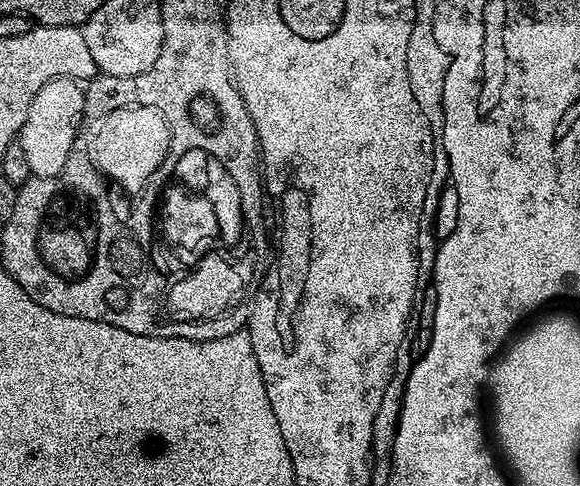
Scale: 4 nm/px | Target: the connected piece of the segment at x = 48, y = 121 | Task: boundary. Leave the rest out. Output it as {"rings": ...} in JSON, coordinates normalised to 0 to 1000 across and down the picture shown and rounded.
{"rings":[[[116,158],[88,163],[64,189],[45,228],[29,294],[38,300],[50,346],[62,368],[97,368],[110,350],[116,321],[138,263],[150,200],[138,181],[141,179],[134,167]]]}

